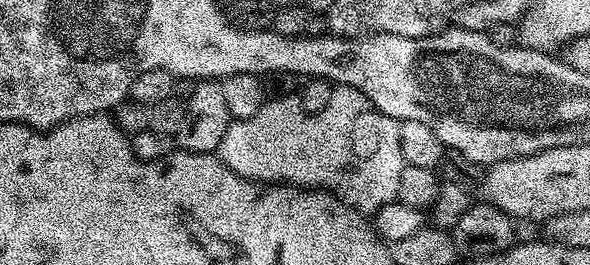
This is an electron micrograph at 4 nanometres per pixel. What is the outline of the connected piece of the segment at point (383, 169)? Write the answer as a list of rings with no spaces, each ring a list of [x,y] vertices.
[[[345,85],[333,88],[330,103],[317,113],[305,113],[296,95],[265,100],[258,115],[250,119],[233,120],[222,135],[218,156],[222,164],[230,167],[247,181],[257,183],[283,183],[305,189],[322,189],[341,197],[352,209],[365,215],[375,215],[386,203],[396,200],[398,179],[405,163],[402,147],[398,144],[400,122],[393,117],[382,115],[368,102],[366,95]]]

